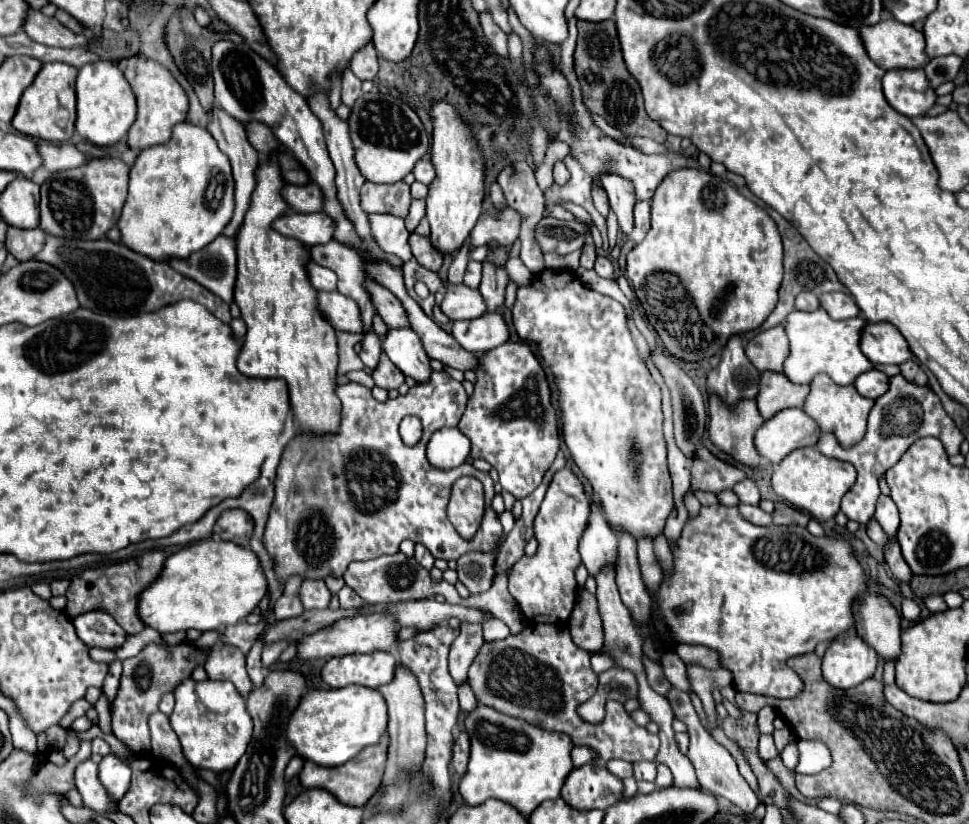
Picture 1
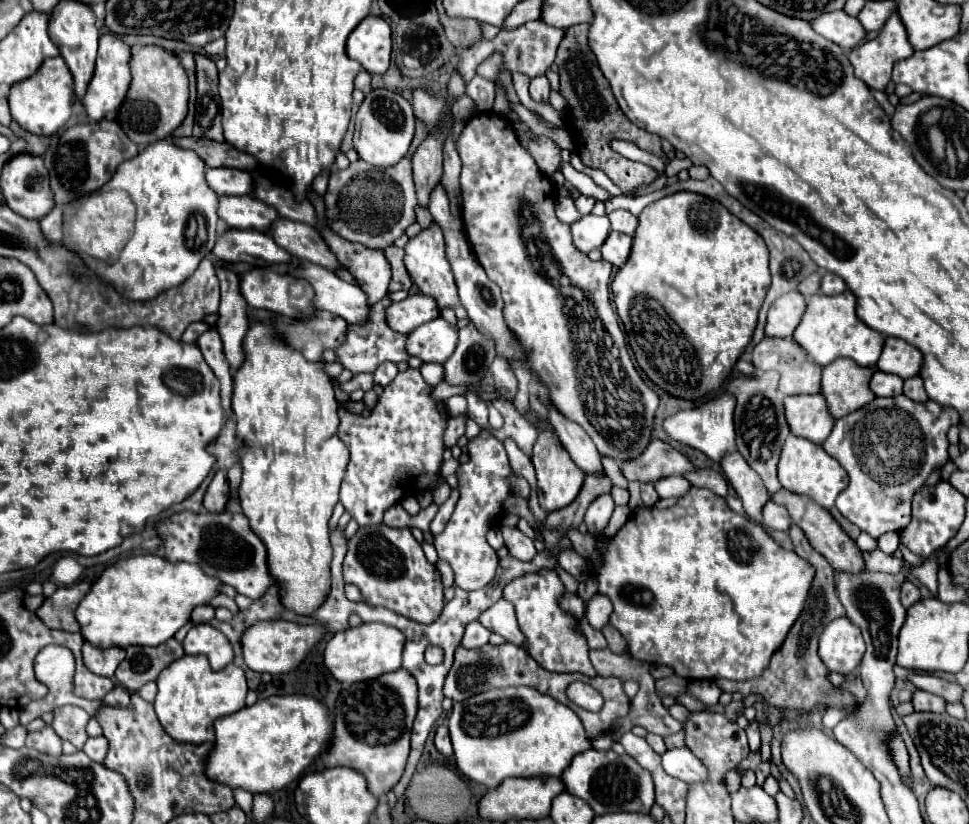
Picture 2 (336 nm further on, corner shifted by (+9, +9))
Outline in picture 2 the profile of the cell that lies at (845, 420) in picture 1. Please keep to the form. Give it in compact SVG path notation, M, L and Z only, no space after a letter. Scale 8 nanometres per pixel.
M849 358L835 360L823 368L821 394L825 396L833 418L847 416L875 398L869 388L873 372L875 368L863 368Z

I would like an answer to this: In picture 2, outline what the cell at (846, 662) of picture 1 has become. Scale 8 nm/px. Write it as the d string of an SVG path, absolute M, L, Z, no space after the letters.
M845 618L833 620L819 636L819 656L831 672L849 674L865 654L861 630Z

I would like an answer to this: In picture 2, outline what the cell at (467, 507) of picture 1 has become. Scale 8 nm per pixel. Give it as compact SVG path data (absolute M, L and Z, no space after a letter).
M481 430L473 440L467 444L469 448L469 462L457 468L457 488L461 498L455 506L451 520L447 522L445 530L435 536L433 544L441 560L447 560L455 572L455 584L463 590L479 590L487 586L497 570L499 558L495 550L487 544L485 534L503 516L503 504L511 494L509 476L511 466L503 444L489 432Z

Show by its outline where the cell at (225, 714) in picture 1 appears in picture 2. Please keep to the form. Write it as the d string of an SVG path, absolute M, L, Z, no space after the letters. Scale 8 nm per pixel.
M183 656L181 660L167 666L157 678L157 698L155 712L161 726L169 736L179 742L203 744L215 740L213 722L221 716L229 716L245 706L247 682L245 672L235 662L227 664L223 670L211 670L205 656Z

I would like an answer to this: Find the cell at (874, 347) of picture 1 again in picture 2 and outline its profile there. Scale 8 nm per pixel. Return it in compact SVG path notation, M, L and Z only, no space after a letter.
M887 338L883 354L877 362L881 372L891 372L901 376L903 380L917 376L923 366L923 354L919 348L907 344L901 338Z

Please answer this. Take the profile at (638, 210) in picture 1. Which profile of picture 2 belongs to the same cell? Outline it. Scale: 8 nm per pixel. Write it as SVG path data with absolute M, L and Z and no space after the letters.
M615 210L615 212L607 214L607 218L611 220L611 230L615 230L615 232L623 232L623 234L629 234L629 236L635 234L637 218L635 218L631 212Z

